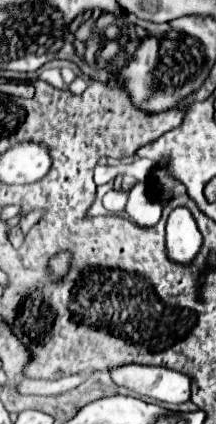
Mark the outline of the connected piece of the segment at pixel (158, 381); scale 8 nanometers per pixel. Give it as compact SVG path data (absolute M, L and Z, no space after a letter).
M115 366L111 370L111 378L117 386L125 386L141 396L149 396L159 402L181 404L191 400L191 378L163 366Z

